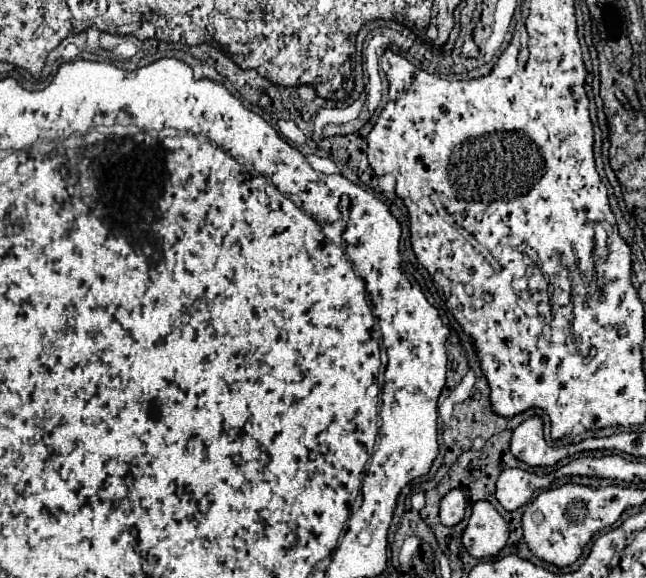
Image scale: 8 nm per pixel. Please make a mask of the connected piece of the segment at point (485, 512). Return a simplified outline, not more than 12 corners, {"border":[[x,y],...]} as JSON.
{"border":[[476,501],[462,545],[494,557],[508,541],[508,525],[488,501]]}

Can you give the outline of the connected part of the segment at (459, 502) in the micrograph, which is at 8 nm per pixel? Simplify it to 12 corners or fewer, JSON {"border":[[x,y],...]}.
{"border":[[460,489],[440,501],[442,525],[452,527],[464,517],[466,501]]}

